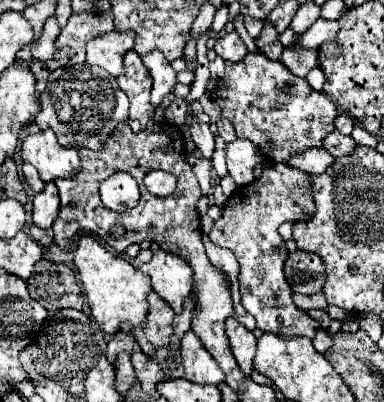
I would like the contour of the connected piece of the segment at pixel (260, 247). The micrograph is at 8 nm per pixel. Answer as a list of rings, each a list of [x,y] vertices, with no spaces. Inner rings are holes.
[[[268,162],[260,178],[228,198],[220,220],[214,222],[208,234],[216,246],[232,250],[240,262],[238,282],[242,306],[256,318],[262,332],[282,332],[282,336],[306,336],[314,340],[320,328],[318,320],[310,318],[292,302],[292,290],[284,276],[284,262],[288,252],[284,248],[284,240],[278,234],[280,224],[310,220],[312,216],[312,178],[298,168]]]

